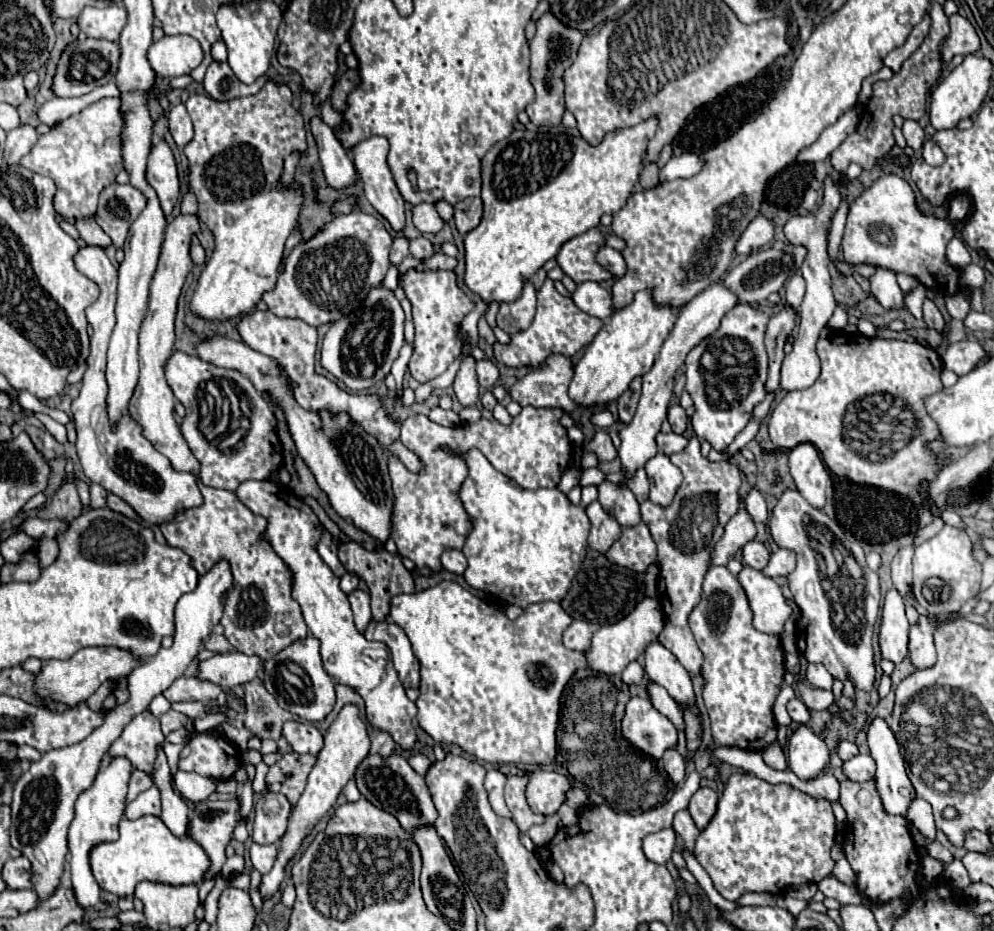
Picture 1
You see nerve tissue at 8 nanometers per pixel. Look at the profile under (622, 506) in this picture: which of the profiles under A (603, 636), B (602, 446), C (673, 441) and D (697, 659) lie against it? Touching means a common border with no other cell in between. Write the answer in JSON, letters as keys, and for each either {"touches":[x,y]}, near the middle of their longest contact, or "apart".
{"A":"apart","B":"apart","C":"apart","D":{"touches":[640,512]}}

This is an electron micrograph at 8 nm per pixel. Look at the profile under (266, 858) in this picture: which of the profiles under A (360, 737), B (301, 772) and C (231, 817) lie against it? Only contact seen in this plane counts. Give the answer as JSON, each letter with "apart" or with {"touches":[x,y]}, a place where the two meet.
{"A":{"touches":[274,863]},"B":"apart","C":"apart"}

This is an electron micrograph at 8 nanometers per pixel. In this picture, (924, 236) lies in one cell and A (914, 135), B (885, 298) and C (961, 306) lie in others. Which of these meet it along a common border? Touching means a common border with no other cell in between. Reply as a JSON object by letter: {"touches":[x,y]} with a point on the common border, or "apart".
{"A":"apart","B":{"touches":[887,269]},"C":{"touches":[954,293]}}

